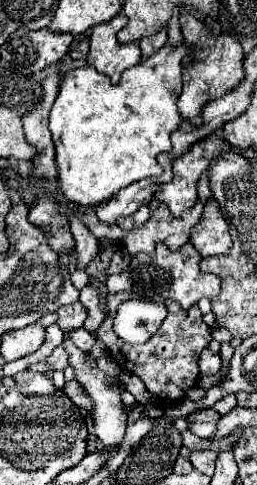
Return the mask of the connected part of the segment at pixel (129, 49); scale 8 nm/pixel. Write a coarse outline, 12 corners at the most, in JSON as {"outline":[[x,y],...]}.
{"outline":[[115,19],[91,29],[87,63],[119,83],[141,61],[137,41],[115,39]]}

